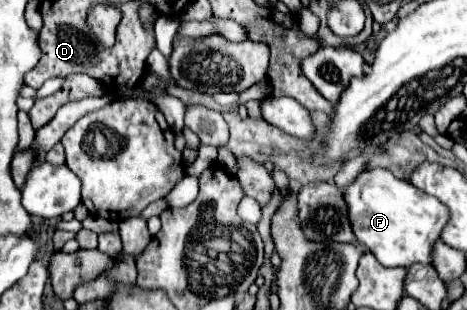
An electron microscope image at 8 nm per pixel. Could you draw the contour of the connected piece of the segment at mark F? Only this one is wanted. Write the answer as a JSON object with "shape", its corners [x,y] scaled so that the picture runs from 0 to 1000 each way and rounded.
{"shape":[[[833,545],[773,552],[764,577],[739,610],[747,661],[747,706],[756,752],[816,855],[824,861],[880,861],[884,848],[923,848],[927,797],[944,771],[944,745],[961,706],[957,668],[876,584],[850,577]]]}

